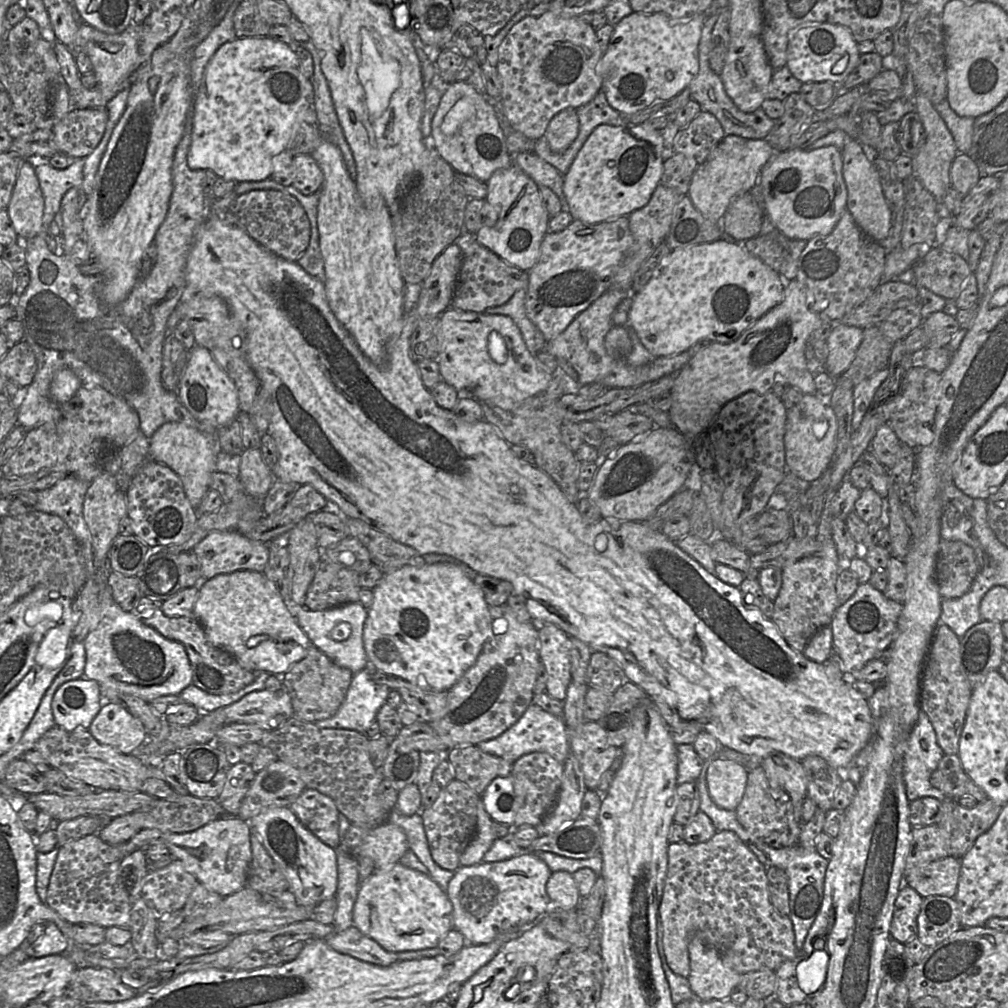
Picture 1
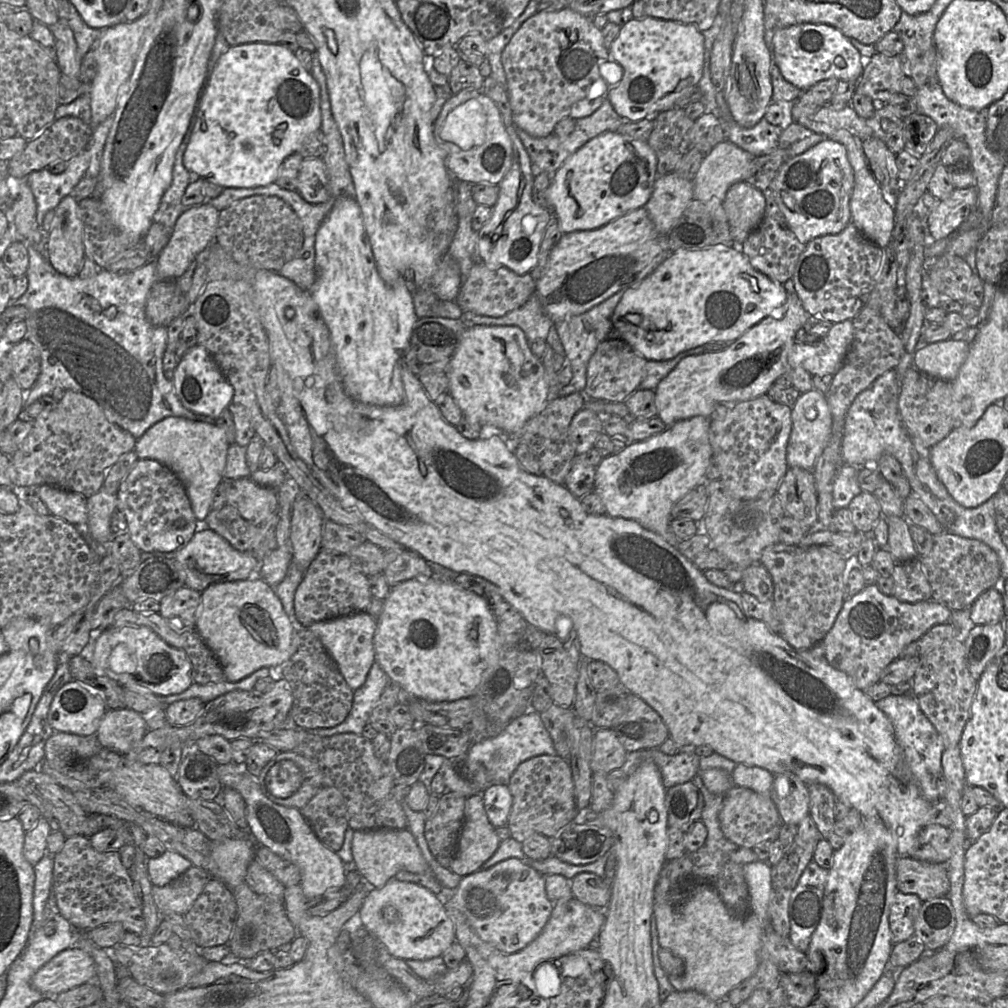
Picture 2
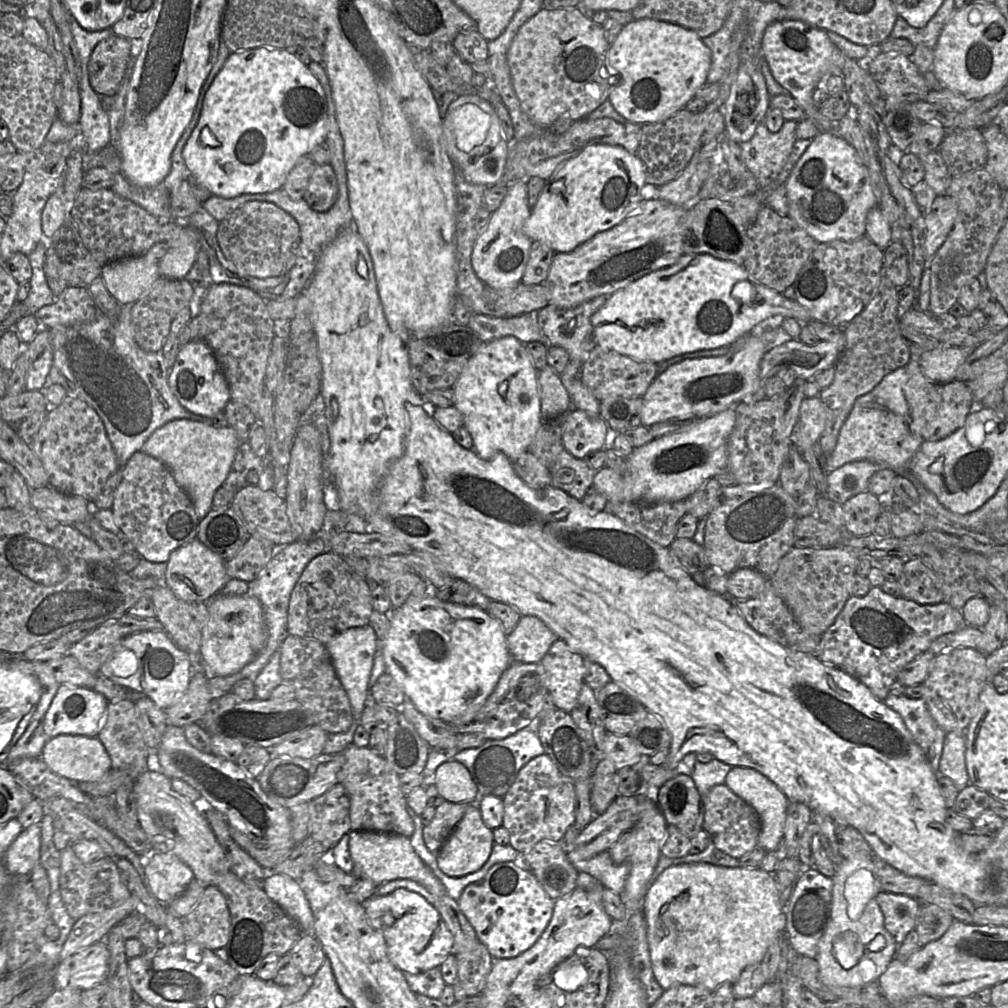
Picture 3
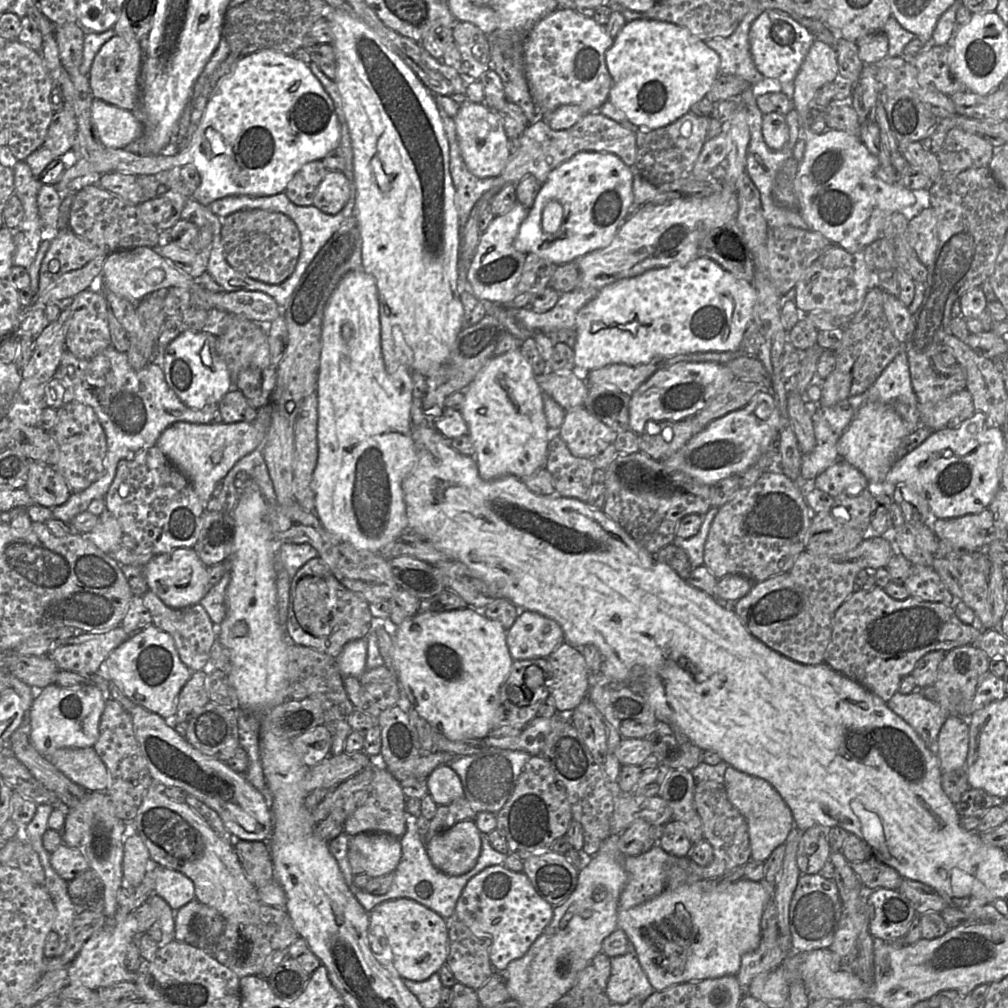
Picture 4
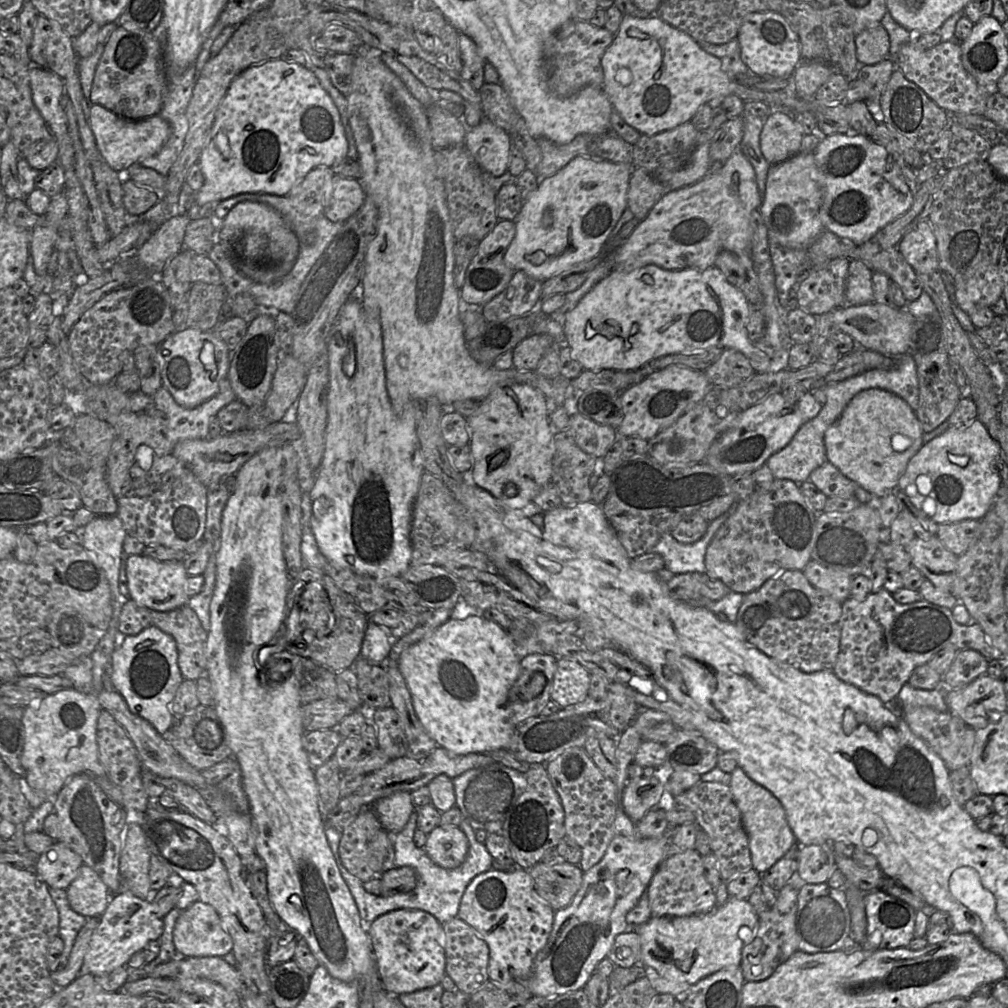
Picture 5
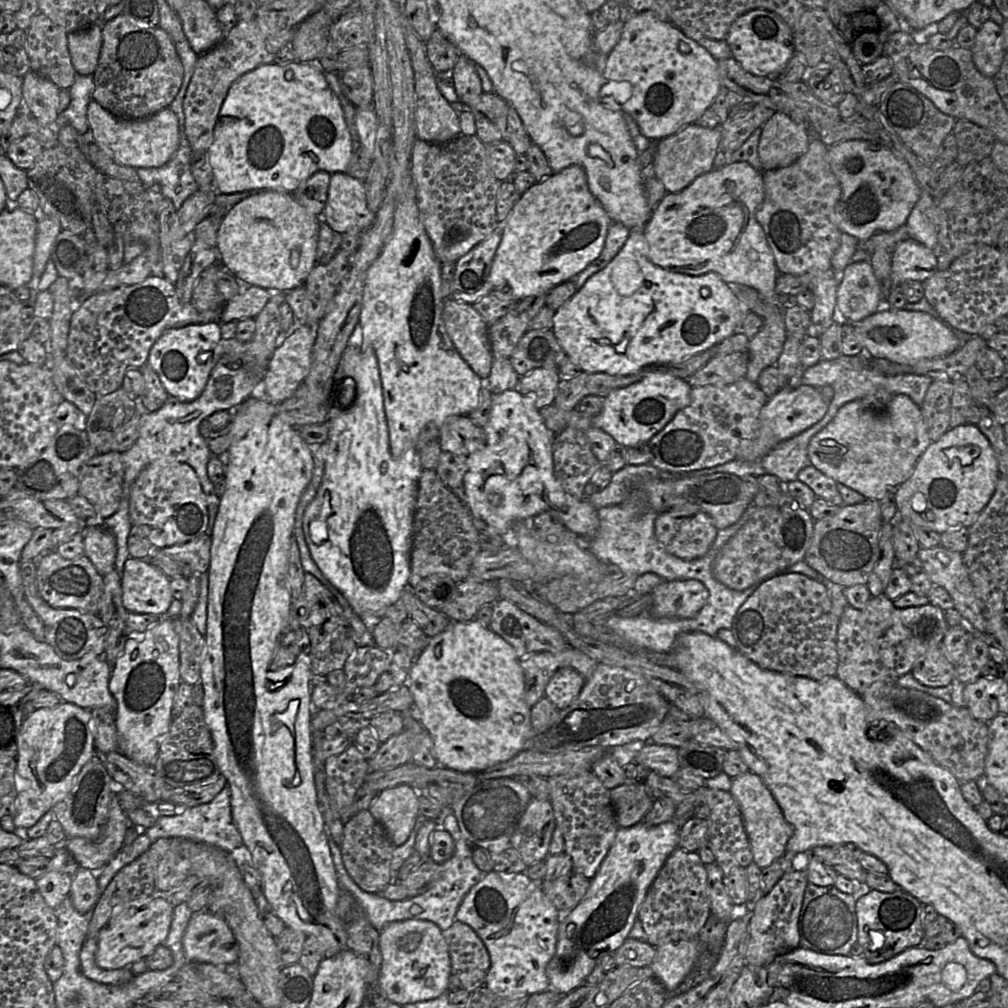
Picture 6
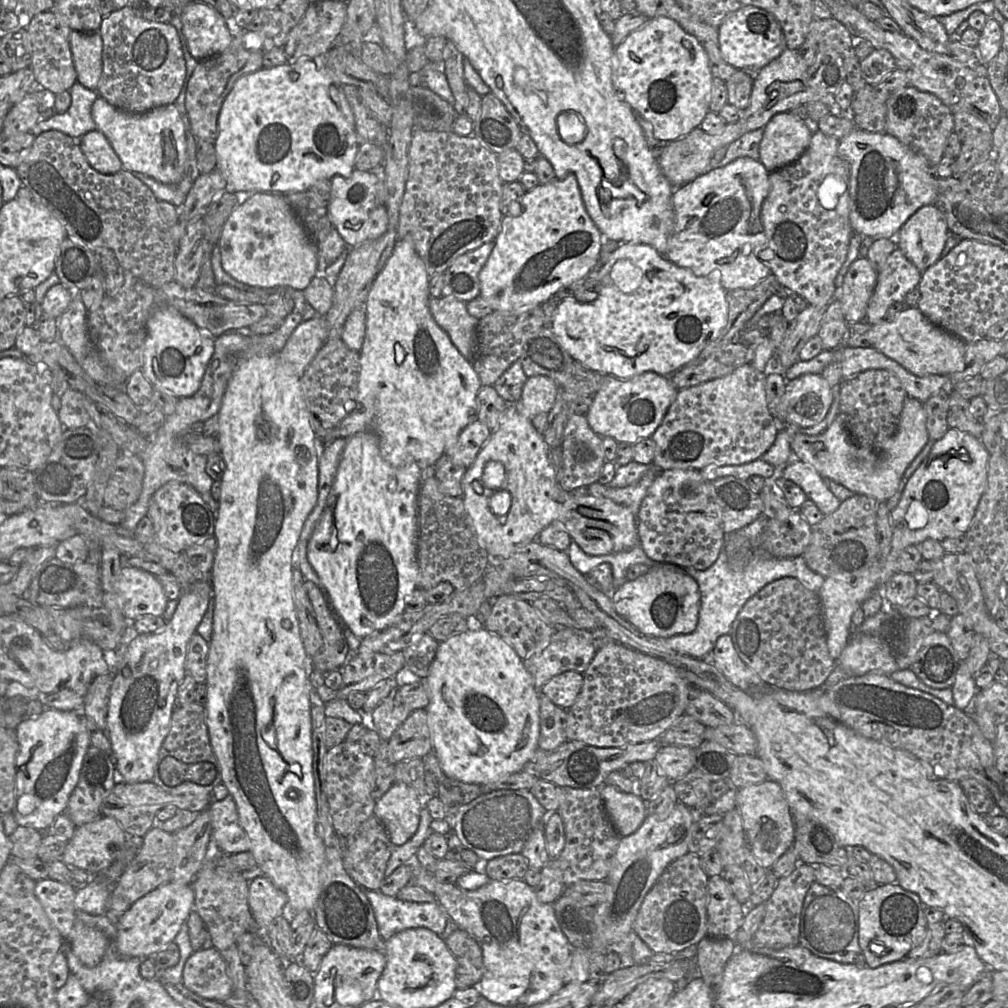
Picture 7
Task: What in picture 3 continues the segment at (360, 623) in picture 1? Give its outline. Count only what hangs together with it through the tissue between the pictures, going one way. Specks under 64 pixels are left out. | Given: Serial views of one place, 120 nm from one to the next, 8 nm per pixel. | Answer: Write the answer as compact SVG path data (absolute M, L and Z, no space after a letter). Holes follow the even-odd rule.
M370 624L349 628L335 635L325 644L336 674L348 694L354 719L359 719L369 699L369 680L374 662L377 637Z

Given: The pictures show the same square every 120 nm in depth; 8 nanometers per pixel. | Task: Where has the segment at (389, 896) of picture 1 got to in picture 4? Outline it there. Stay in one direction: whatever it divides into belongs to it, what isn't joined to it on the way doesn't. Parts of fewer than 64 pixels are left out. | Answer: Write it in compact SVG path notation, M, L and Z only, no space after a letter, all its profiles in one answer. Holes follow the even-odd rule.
M409 898L388 900L369 915L368 935L373 953L402 979L424 981L446 963L449 949L448 921Z

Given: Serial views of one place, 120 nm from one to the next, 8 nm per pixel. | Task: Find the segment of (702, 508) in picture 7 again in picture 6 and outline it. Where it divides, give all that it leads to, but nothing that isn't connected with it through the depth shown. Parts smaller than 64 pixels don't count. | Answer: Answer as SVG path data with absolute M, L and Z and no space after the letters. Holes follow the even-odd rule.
M693 504L661 512L654 523L655 536L666 551L687 561L704 556L717 531L711 517Z

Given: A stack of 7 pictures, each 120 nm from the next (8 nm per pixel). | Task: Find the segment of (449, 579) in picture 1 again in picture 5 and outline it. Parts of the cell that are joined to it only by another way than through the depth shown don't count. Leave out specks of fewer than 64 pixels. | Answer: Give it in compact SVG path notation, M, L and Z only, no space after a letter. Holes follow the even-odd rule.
M478 612L464 619L449 618L429 637L408 647L401 654L398 665L409 688L415 713L429 736L436 742L437 746L457 755L467 755L471 753L485 754L494 750L506 749L510 743L516 726L511 721L508 692L519 676L520 660L521 658L517 656L514 649L514 641L508 631L493 621L485 620Z

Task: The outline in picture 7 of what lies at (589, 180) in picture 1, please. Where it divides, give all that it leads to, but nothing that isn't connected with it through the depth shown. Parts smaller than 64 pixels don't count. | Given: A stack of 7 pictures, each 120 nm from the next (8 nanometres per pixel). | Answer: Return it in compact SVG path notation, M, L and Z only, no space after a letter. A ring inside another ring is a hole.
M569 173L562 180L554 179L547 184L539 184L534 189L526 191L517 204L510 208L509 214L502 217L499 233L494 239L493 249L479 273L479 296L487 301L494 311L524 312L535 306L541 306L559 290L582 279L599 265L599 257L603 241L604 237L587 211L577 178L573 173Z

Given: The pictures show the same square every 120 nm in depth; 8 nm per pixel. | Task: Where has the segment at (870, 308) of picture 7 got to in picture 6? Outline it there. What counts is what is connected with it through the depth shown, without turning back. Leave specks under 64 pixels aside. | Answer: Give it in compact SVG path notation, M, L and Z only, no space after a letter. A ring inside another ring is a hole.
M906 237L892 250L891 283L893 288L910 280L923 282L937 269L937 251Z

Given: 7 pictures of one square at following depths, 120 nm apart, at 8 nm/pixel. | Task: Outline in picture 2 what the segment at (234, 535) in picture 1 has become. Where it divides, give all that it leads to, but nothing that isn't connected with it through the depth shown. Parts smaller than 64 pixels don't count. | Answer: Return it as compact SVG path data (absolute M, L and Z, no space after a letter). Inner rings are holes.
M205 520L200 521L200 528L192 539L175 552L175 559L185 586L198 592L203 592L213 583L246 580L249 575L260 575L260 562L251 553L233 548L222 536L207 528Z

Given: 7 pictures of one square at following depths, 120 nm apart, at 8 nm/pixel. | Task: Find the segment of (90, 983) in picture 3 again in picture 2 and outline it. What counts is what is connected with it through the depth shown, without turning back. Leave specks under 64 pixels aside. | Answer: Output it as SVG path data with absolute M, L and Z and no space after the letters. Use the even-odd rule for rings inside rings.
M68 948L35 973L32 985L45 998L55 998L95 979L96 968L92 957L80 948Z

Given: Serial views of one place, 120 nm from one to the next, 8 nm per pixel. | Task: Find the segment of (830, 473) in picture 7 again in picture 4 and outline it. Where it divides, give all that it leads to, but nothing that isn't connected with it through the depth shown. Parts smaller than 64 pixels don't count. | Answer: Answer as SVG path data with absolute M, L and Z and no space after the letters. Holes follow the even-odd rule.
M877 402L866 403L858 409L839 438L837 451L840 459L863 473L869 485L882 486L887 473L896 462L897 448L908 435L909 428L892 407Z

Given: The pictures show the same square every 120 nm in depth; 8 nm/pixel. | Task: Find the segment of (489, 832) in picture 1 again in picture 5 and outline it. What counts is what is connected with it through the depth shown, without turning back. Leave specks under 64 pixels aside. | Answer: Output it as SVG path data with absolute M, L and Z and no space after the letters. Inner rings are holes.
M437 826L427 835L424 850L438 866L455 869L465 861L469 842L459 826Z

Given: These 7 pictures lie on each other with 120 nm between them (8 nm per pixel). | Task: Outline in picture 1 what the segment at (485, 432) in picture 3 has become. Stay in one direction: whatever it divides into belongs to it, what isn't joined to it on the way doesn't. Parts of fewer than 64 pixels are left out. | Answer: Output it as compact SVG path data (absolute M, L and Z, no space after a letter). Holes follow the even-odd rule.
M450 307L440 315L438 326L438 343L439 343L439 354L436 361L439 364L441 379L450 386L452 386L459 393L460 397L471 397L477 401L485 401L488 403L493 403L494 405L502 409L512 409L523 400L532 396L536 396L538 394L542 394L546 390L551 381L551 373L547 372L545 370L545 365L539 362L536 359L536 356L529 351L524 342L520 329L509 316L493 315L487 314L485 312L477 313L470 311L462 311Z

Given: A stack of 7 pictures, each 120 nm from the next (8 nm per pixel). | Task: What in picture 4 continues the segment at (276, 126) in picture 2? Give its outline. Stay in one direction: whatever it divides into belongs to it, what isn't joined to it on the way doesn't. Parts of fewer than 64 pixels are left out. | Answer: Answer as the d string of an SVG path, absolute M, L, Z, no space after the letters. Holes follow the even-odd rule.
M260 50L254 53L250 53L247 54L245 56L241 56L239 57L239 59L237 60L236 64L233 66L233 68L230 70L229 73L227 73L216 85L216 87L214 88L213 92L211 93L206 107L204 109L203 115L200 119L200 122L197 126L197 129L195 131L195 133L192 136L191 142L187 145L187 151L189 153L190 156L190 161L188 164L193 165L201 178L201 182L200 185L194 190L194 191L190 191L188 189L188 187L185 185L185 183L182 181L181 178L179 178L177 180L177 182L172 182L172 184L170 185L170 187L165 187L165 188L170 188L170 189L174 189L175 191L180 192L181 194L183 194L186 198L191 198L196 200L197 202L199 202L200 204L204 205L204 206L209 206L213 201L217 200L217 199L221 199L227 196L233 196L233 195L250 195L250 196L266 196L266 195L274 195L277 193L282 193L285 191L287 184L289 183L289 181L292 179L292 177L294 176L294 174L307 162L312 161L312 160L322 160L331 150L336 149L339 145L340 142L340 126L339 126L339 122L337 119L337 115L334 109L334 105L332 102L332 99L330 98L329 94L325 91L325 89L323 88L322 84L319 82L319 80L313 75L313 73L311 72L311 70L309 69L308 65L305 64L304 62L297 60L295 58L293 58L291 56L291 54L285 54L279 51L274 51L274 50Z

